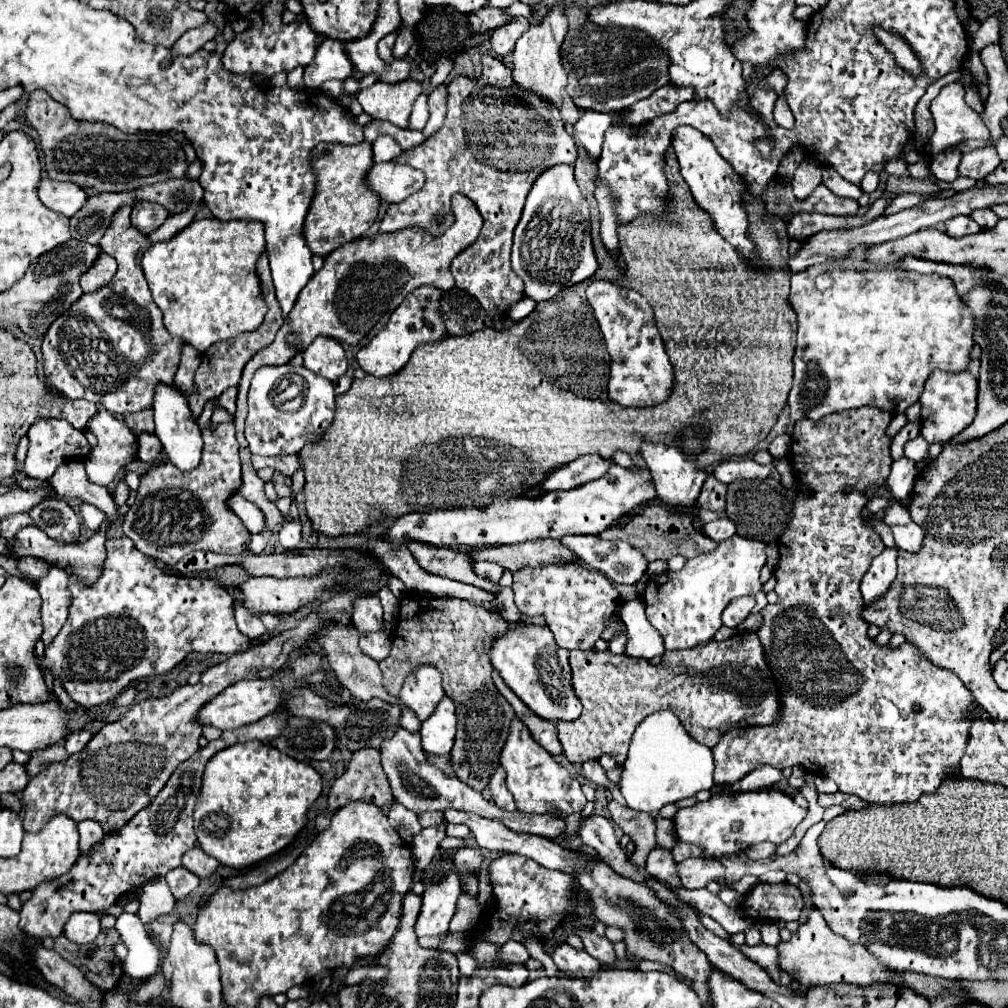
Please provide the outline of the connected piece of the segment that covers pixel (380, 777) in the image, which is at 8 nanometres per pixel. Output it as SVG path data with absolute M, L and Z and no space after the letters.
M364 747L364 749L360 749L360 751L356 751L352 755L352 761L348 763L344 775L340 775L334 781L332 789L330 789L330 795L328 795L328 811L338 811L340 807L344 807L350 801L368 801L368 803L374 803L378 807L388 807L388 805L394 803L390 781L388 781L386 773L384 773L382 755L380 755L378 749Z

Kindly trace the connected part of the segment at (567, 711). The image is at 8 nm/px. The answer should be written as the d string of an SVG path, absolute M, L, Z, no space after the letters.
M516 623L514 629L492 639L490 663L500 673L504 683L542 719L576 719L580 715L580 703L570 687L570 665L566 649L558 647L554 633L548 627L534 623Z

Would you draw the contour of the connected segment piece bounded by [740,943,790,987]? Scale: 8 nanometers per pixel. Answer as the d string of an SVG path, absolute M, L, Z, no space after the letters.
M758 943L758 945L740 945L740 951L752 959L754 963L758 963L776 983L780 985L790 985L790 975L786 971L782 971L780 963L778 963L778 951L776 947L770 947L770 945L764 945L764 943Z

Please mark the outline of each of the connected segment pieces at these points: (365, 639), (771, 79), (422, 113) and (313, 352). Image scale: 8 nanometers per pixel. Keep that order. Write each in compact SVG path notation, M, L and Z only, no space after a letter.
M358 631L358 643L360 643L360 649L370 655L372 659L376 661L382 661L386 653L390 653L390 635L378 635L378 633L362 633Z
M776 69L772 75L763 80L763 83L780 95L788 83L788 78L780 69Z
M420 95L420 99L416 101L414 105L414 111L412 111L412 117L410 117L410 127L412 131L422 131L422 127L426 125L426 119L428 119L428 111L426 111L426 95Z
M316 337L302 355L304 355L304 365L310 371L330 381L336 381L348 369L344 347L332 337Z

